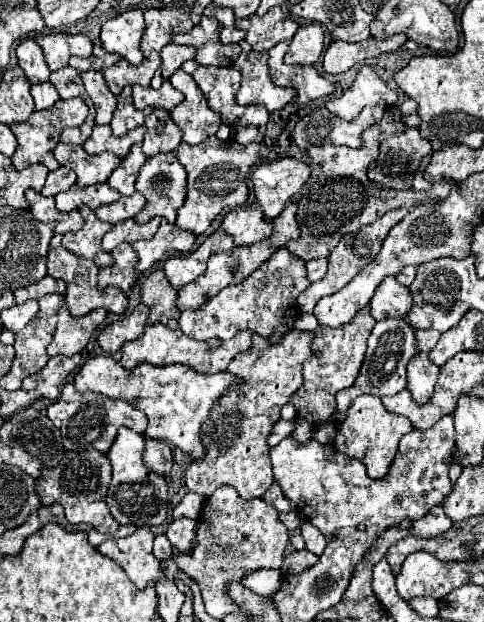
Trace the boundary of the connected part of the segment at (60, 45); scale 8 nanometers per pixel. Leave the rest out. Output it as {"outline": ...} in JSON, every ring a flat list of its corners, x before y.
{"outline":[[51,33,51,35,35,35,35,41,43,49,45,63,51,71,63,69,69,65,69,57,91,57,91,39,87,35,67,35,67,33]]}

